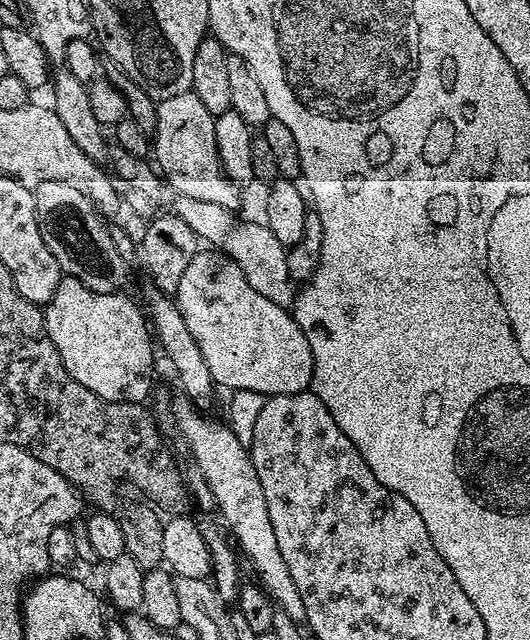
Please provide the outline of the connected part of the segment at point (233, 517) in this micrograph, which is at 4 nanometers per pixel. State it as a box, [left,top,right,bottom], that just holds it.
[176,399,306,620]

